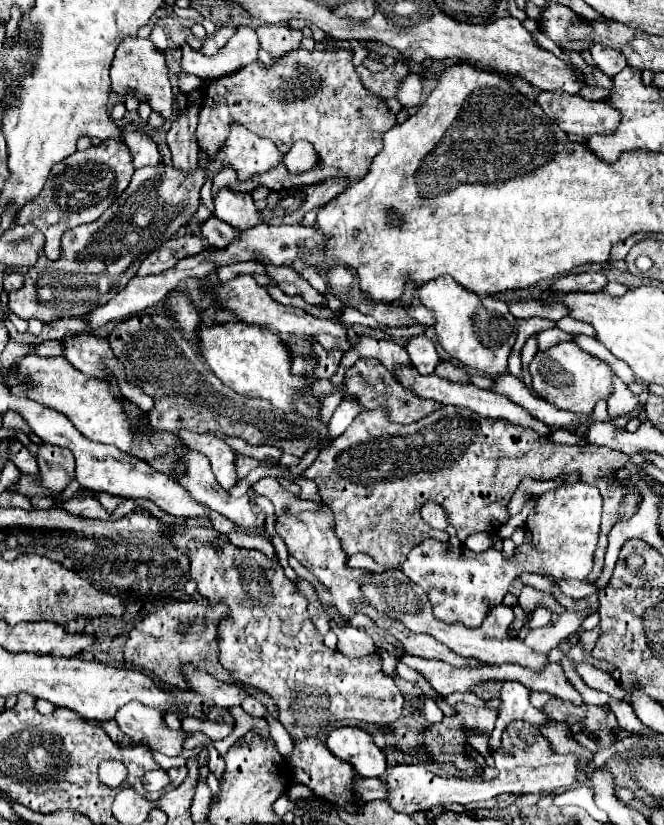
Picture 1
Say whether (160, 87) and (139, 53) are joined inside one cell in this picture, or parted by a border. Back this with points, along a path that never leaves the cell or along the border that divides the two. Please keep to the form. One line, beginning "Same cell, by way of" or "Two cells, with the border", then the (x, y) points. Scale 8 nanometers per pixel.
Same cell, by way of (157, 67)

